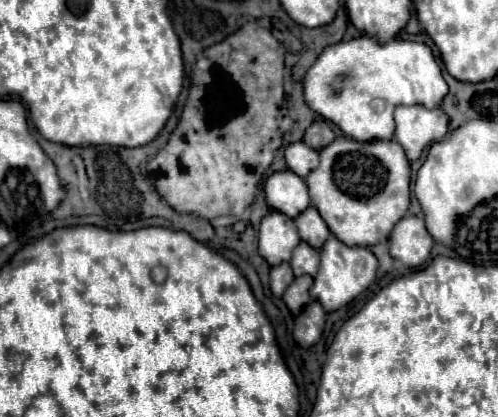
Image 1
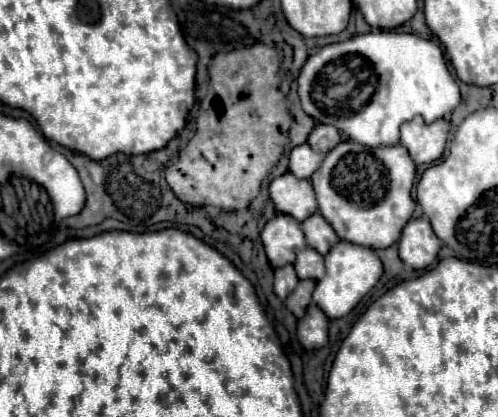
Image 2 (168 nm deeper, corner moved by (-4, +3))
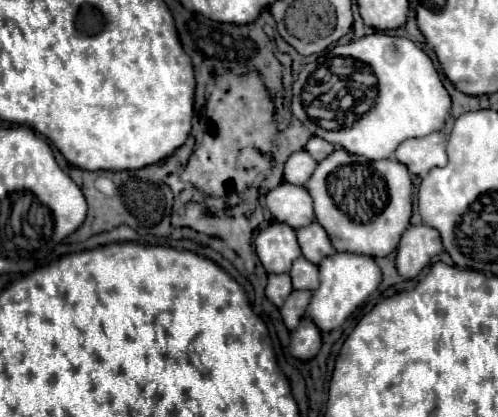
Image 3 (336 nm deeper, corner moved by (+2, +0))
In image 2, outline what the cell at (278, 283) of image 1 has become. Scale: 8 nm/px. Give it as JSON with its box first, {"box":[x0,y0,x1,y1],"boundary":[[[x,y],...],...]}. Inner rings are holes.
{"box":[273,264,297,300],"boundary":[[[287,264],[283,268],[275,268],[275,282],[273,282],[273,288],[275,288],[275,294],[285,300],[287,294],[295,288],[297,284],[297,274],[295,274],[295,268],[293,264]]]}

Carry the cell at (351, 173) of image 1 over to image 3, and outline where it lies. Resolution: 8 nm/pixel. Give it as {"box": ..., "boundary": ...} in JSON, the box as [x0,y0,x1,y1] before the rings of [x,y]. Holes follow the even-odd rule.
{"box":[307,149,413,257],"boundary":[[[345,149],[333,151],[333,155],[325,157],[311,179],[307,181],[307,191],[313,197],[315,217],[319,225],[327,231],[331,245],[335,251],[349,251],[369,257],[387,257],[391,251],[397,249],[397,243],[403,235],[403,231],[409,227],[411,219],[411,203],[413,203],[413,183],[409,177],[409,171],[403,163],[397,163],[395,159],[381,159],[381,161],[369,161],[359,159],[357,155],[347,153]]]}

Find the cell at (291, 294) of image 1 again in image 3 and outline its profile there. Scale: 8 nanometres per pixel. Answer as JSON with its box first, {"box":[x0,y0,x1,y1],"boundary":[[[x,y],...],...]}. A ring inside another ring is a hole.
{"box":[281,291,311,329],"boundary":[[[293,291],[287,301],[283,303],[281,307],[281,317],[283,317],[283,323],[287,325],[287,329],[295,329],[309,305],[309,299],[311,299],[311,293],[309,291]]]}

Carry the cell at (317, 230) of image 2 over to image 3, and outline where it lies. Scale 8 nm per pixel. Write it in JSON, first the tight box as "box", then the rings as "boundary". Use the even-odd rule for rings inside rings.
{"box":[297,221,335,265],"boundary":[[[313,221],[309,227],[297,229],[297,241],[301,245],[303,257],[309,259],[313,265],[319,265],[321,259],[335,253],[325,229],[317,221]]]}

